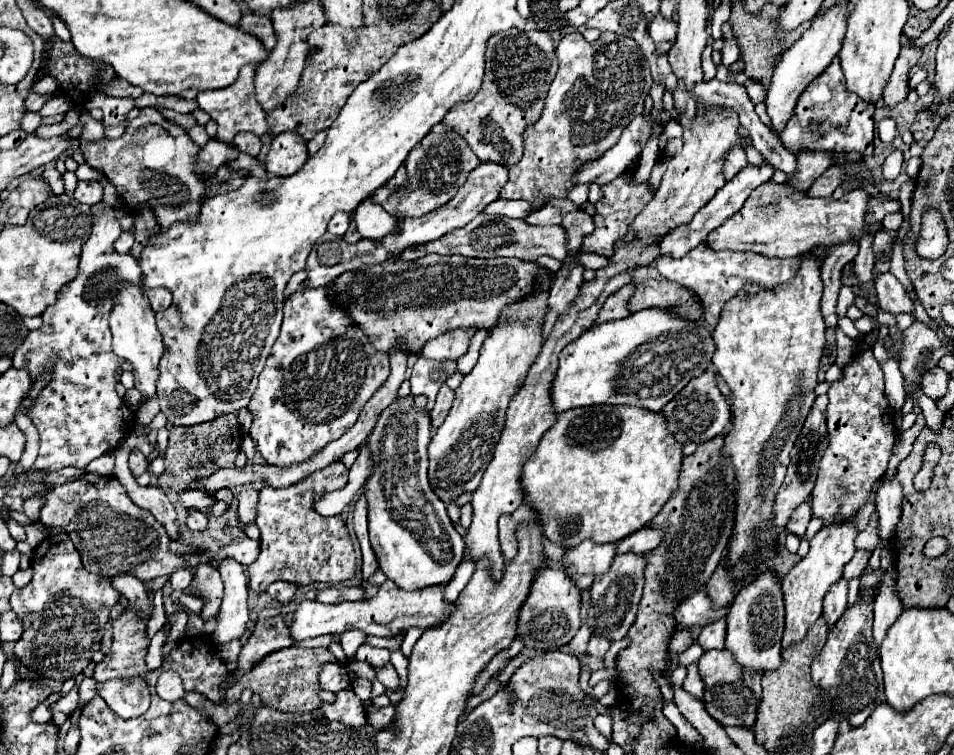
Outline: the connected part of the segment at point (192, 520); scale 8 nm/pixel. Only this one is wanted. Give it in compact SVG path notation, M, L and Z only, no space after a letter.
M192 511L188 515L188 521L186 523L188 523L188 527L192 531L204 531L208 527L208 515L202 513L202 511Z

